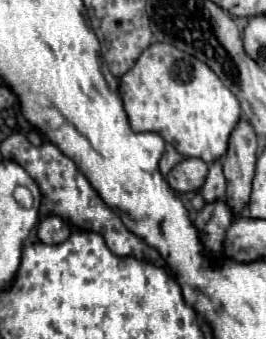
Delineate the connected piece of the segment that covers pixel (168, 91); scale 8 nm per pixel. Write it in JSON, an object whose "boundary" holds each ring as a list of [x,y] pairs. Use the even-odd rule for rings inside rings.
{"boundary":[[[157,42],[151,44],[137,64],[121,78],[121,98],[125,94],[125,112],[129,116],[129,124],[133,132],[157,132],[163,136],[165,142],[173,144],[175,150],[189,158],[201,158],[203,162],[215,162],[219,160],[229,144],[229,134],[235,130],[237,122],[241,120],[241,106],[237,98],[223,86],[223,82],[217,78],[217,74],[205,66],[205,62],[193,58],[191,54],[185,54],[177,50],[175,46]]]}

